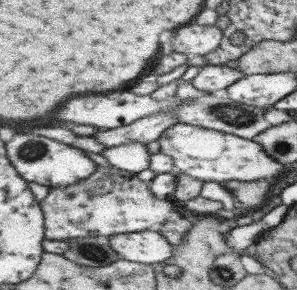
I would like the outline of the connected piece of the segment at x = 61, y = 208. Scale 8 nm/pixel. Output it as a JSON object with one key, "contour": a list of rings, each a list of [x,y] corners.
{"contour":[[[99,166],[97,171],[66,188],[53,188],[42,202],[46,217],[46,238],[51,241],[67,240],[76,237],[105,236],[110,237],[122,233],[142,232],[157,229],[167,220],[177,217],[173,206],[173,198],[161,199],[150,188],[150,182],[141,181],[137,174],[109,166]]]}

